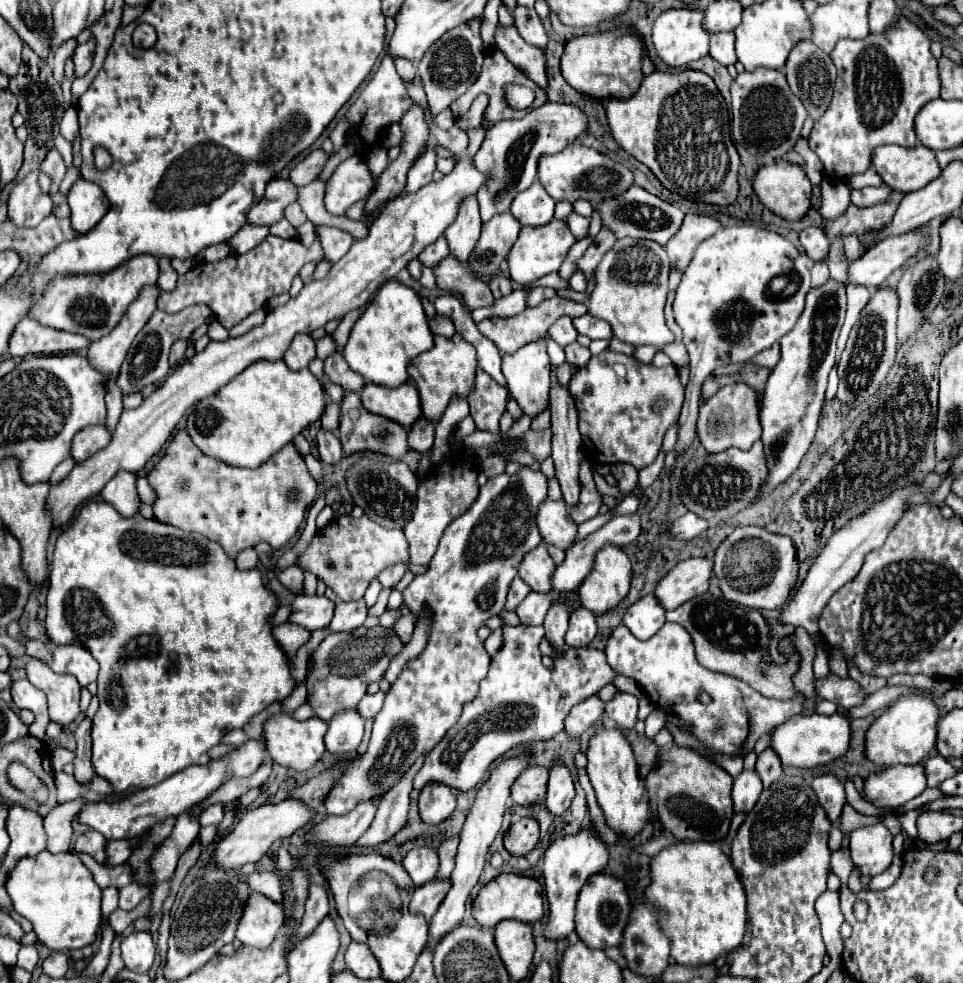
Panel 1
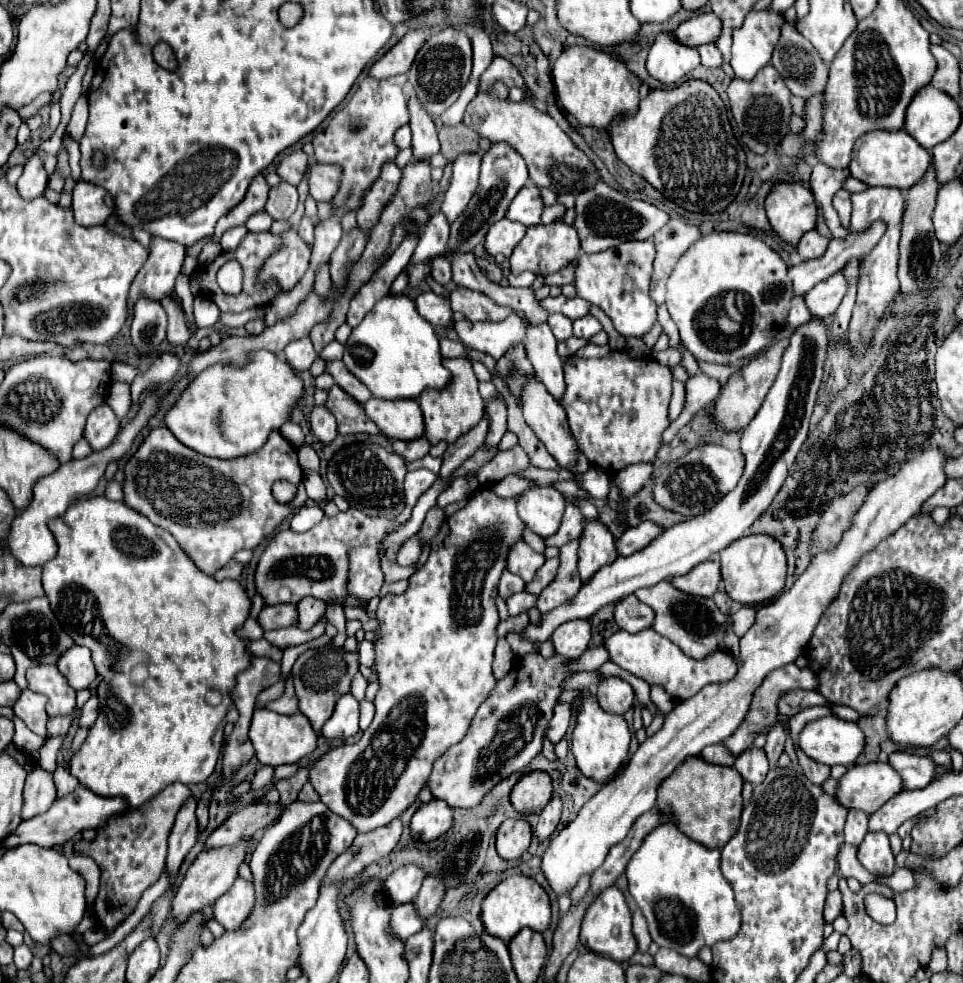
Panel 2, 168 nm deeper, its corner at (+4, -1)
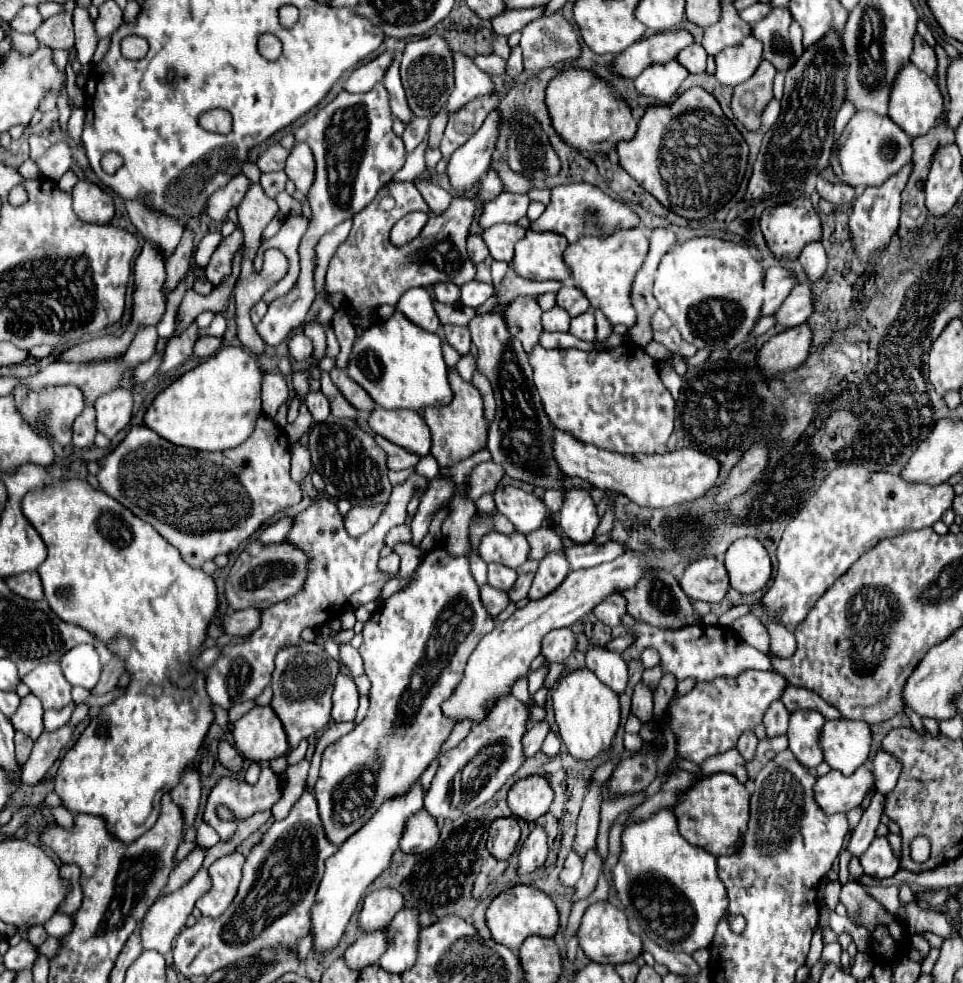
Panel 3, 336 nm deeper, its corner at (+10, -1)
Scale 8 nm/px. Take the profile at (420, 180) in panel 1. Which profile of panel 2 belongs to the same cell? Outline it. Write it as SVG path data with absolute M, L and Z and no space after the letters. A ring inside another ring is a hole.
M409 96L409 126L413 132L413 154L415 160L431 158L439 152L439 140L437 140L437 128L433 118L419 106L419 100L415 96Z

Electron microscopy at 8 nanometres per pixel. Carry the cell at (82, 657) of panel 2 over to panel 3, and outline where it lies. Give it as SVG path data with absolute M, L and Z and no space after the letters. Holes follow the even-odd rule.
M81 644L69 650L65 658L61 658L61 670L71 686L81 686L91 690L101 674L101 664L99 664L99 654L95 646Z

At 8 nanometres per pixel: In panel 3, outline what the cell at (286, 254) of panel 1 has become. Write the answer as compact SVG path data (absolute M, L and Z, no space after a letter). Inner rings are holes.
M235 230L231 236L223 238L219 248L215 250L211 262L205 266L207 280L217 288L227 276L231 276L231 262L235 252L243 246L243 234L241 230Z

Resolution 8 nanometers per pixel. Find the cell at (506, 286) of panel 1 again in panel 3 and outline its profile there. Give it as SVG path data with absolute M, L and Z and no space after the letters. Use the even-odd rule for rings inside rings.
M471 234L467 238L467 250L469 250L469 258L473 264L479 264L489 256L489 250L485 248L485 242L479 234Z

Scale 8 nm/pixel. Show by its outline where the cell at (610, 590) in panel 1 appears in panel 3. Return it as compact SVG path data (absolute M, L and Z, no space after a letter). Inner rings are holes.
M579 488L567 490L565 504L561 508L559 526L563 528L565 536L569 536L573 544L581 546L593 542L595 530L599 526L599 516L589 492Z

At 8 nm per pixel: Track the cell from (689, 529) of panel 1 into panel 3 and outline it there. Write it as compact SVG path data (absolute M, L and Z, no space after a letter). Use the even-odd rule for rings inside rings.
M609 540L603 546L591 542L587 546L567 546L565 554L569 558L571 570L581 570L581 568L591 568L603 562L611 562L613 558L621 556L627 550L625 542Z

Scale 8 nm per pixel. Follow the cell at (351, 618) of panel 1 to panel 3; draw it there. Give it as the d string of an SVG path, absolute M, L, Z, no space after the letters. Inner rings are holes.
M413 472L403 484L393 488L389 502L376 525L359 538L351 538L345 532L343 516L339 514L337 506L329 502L325 496L321 496L319 502L295 516L295 526L287 540L295 542L297 546L301 546L301 550L305 550L311 556L307 582L299 594L263 610L261 628L255 634L251 634L247 642L237 646L225 646L221 658L205 670L207 694L213 700L213 704L231 708L233 700L257 698L263 692L263 688L271 682L271 674L275 670L273 660L283 646L297 644L301 640L299 634L305 626L323 626L331 618L339 616L353 592L389 578L389 574L385 574L379 568L379 552L385 546L383 538L391 530L391 526L405 523L408 503L413 500L417 490L425 490L427 486L429 480Z

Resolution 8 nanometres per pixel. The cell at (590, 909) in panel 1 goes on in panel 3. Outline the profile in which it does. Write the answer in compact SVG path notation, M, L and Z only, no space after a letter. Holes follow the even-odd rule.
M599 900L593 902L585 914L583 914L583 922L577 930L577 938L579 938L579 946L583 948L585 956L593 962L601 962L601 964L623 964L623 962L633 962L641 952L643 952L643 944L641 938L635 936L629 926L627 926L627 918L625 914L615 908L609 900Z

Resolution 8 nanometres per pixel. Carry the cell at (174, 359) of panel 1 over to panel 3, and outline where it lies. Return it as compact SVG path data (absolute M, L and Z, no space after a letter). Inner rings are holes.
M185 230L175 254L169 256L169 260L165 262L165 268L167 268L167 280L165 280L165 286L163 286L165 294L171 294L179 286L179 282L185 278L185 274L187 274L187 270L191 266L193 250L195 250L193 232Z

